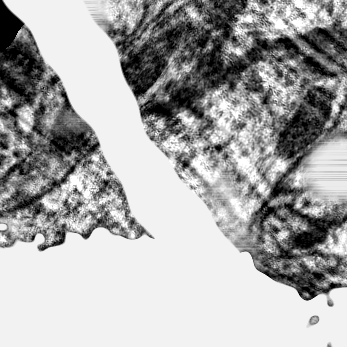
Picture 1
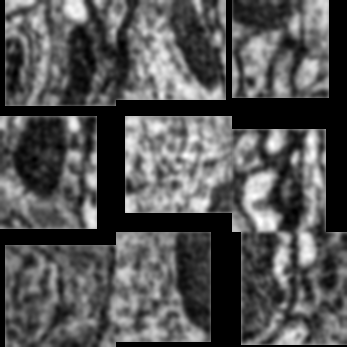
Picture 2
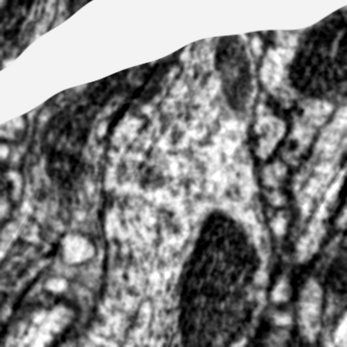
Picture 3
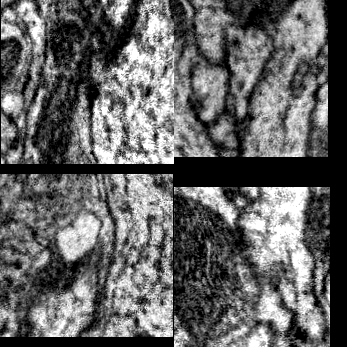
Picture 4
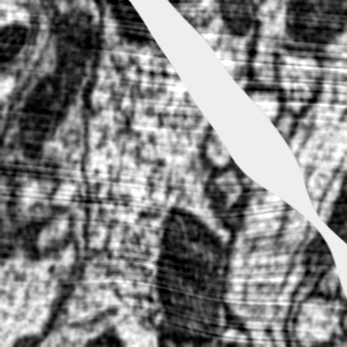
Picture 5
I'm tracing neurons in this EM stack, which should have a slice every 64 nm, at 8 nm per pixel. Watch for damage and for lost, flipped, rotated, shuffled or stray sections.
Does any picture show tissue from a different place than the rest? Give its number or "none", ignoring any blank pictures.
none

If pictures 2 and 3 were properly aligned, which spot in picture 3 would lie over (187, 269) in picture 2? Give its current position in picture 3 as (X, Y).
(195, 297)

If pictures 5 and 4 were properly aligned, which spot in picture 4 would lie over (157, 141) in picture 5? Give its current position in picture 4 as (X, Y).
(152, 121)

